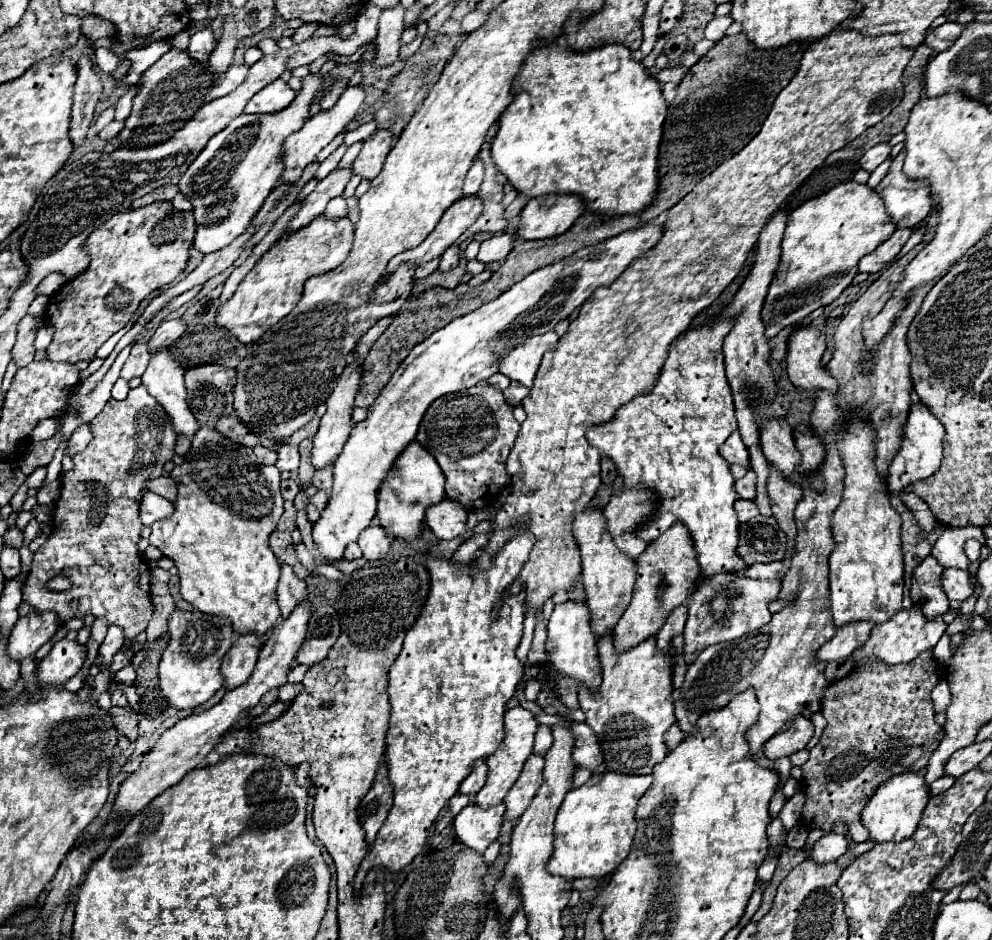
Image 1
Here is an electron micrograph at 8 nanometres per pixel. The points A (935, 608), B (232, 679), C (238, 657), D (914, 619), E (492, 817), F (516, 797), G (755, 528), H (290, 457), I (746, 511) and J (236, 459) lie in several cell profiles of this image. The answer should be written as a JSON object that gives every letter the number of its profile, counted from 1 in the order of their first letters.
{"A":1,"B":2,"C":2,"D":3,"E":4,"F":5,"G":6,"H":7,"I":8,"J":9}

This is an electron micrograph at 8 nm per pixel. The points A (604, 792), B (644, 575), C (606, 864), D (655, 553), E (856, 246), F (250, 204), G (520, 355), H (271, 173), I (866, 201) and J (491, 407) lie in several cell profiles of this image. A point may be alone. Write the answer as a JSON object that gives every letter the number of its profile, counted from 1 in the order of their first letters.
{"A":1,"B":2,"C":1,"D":2,"E":3,"F":4,"G":5,"H":4,"I":3,"J":6}

